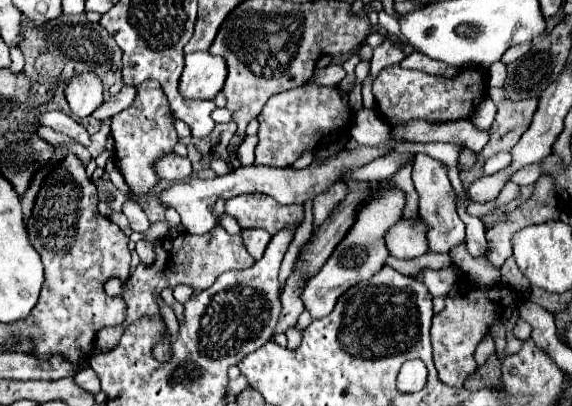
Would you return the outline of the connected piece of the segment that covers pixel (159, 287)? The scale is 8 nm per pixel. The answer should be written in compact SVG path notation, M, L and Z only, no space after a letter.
M216 225L212 231L204 235L192 235L192 233L180 233L174 239L158 239L152 243L156 261L152 265L140 263L136 271L130 275L128 283L122 285L122 281L108 281L106 289L110 295L124 295L128 305L128 315L124 325L130 325L142 317L156 317L160 315L160 301L158 295L164 289L176 289L178 285L188 285L192 289L208 289L218 275L230 269L248 269L254 265L254 259L246 253L246 247L242 245L240 235L226 233L224 227Z

